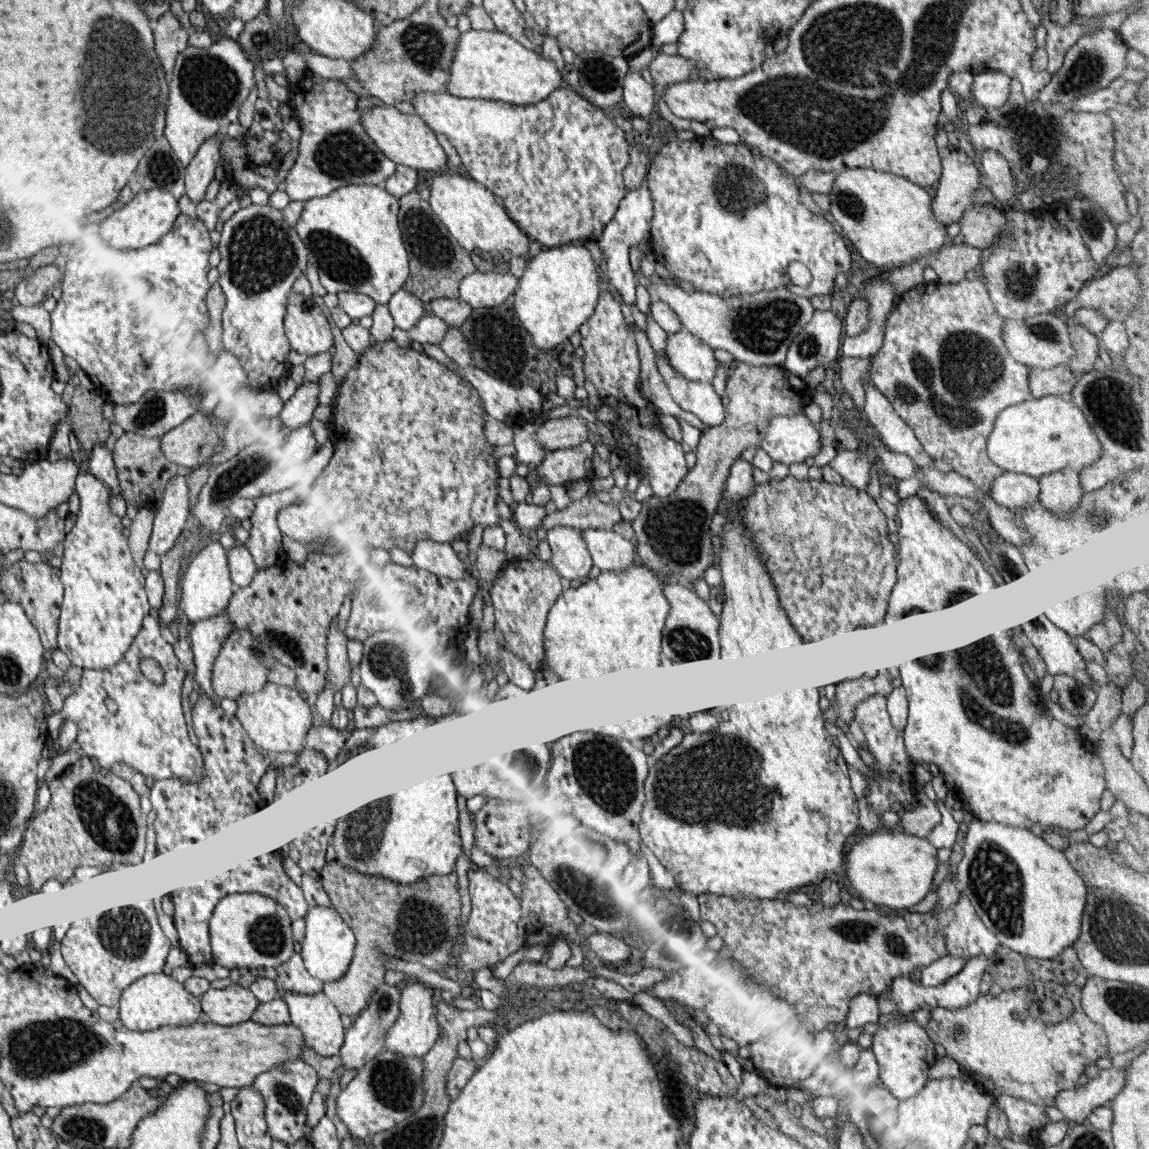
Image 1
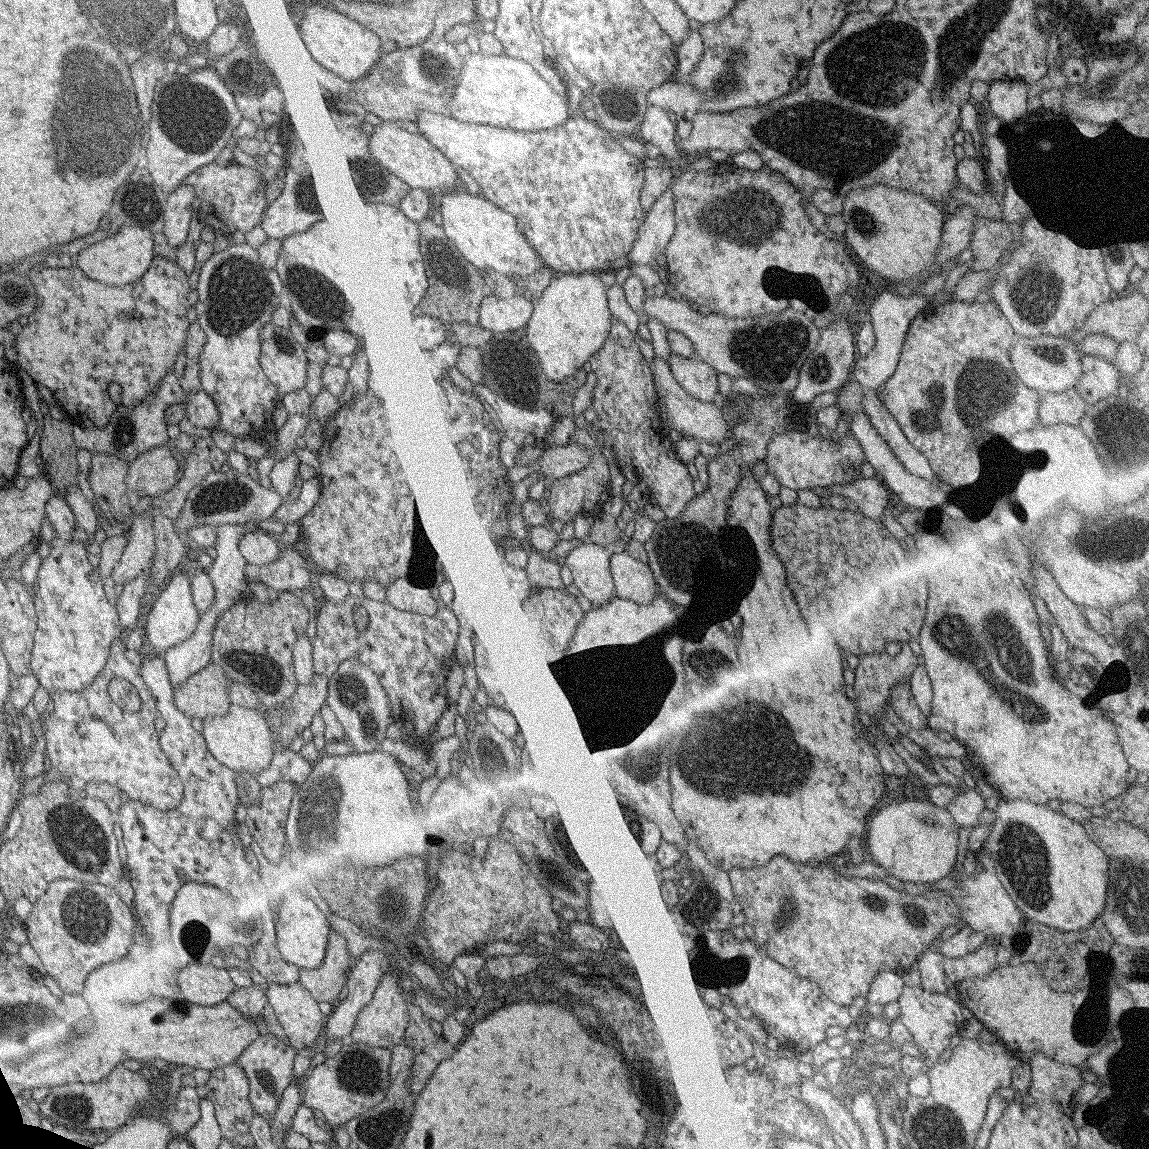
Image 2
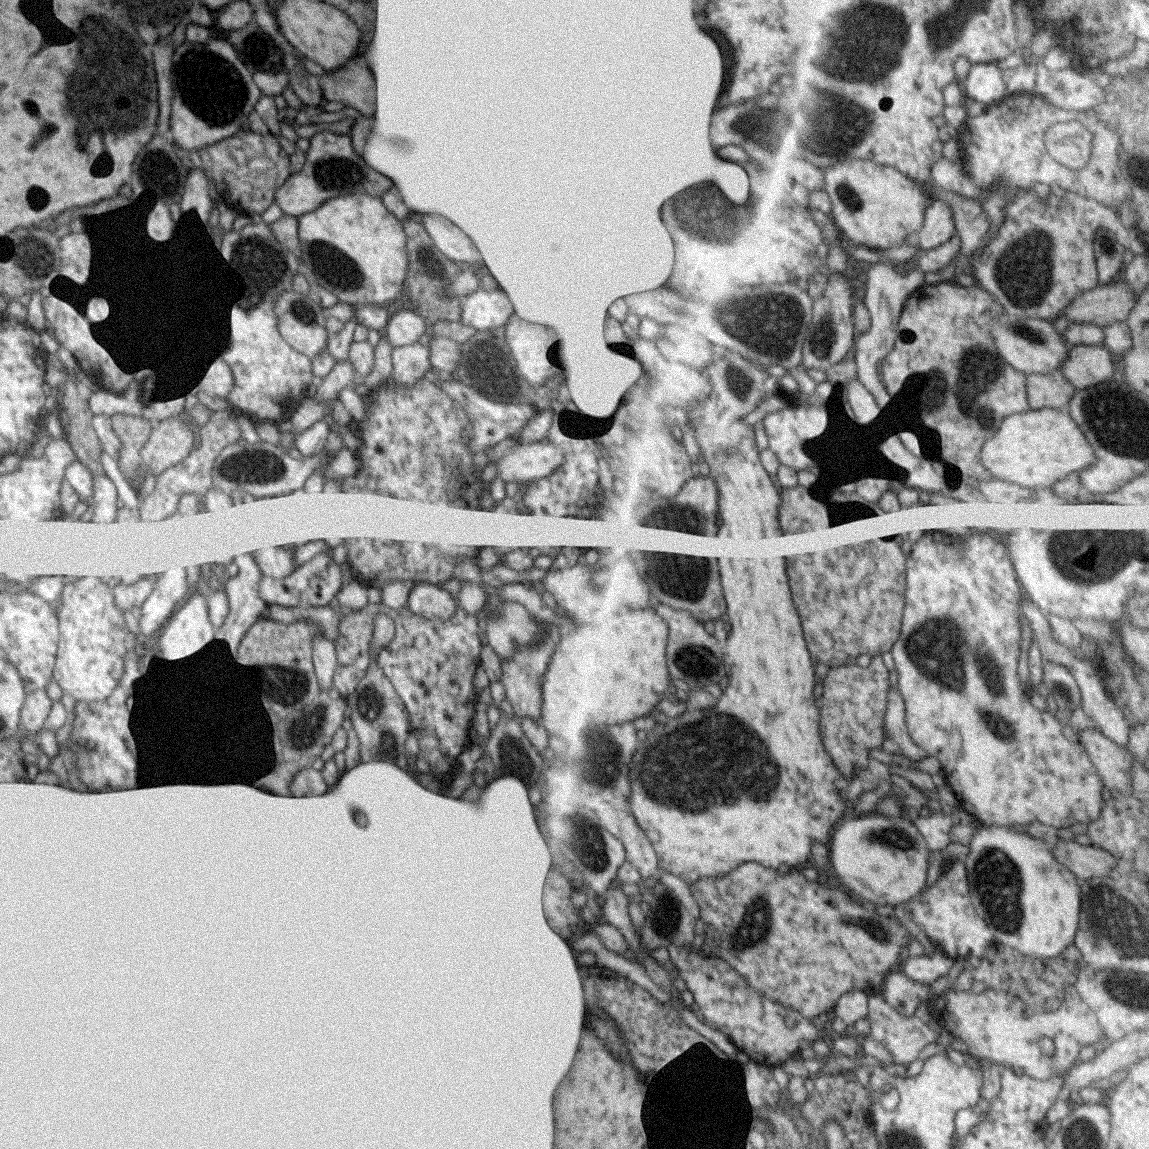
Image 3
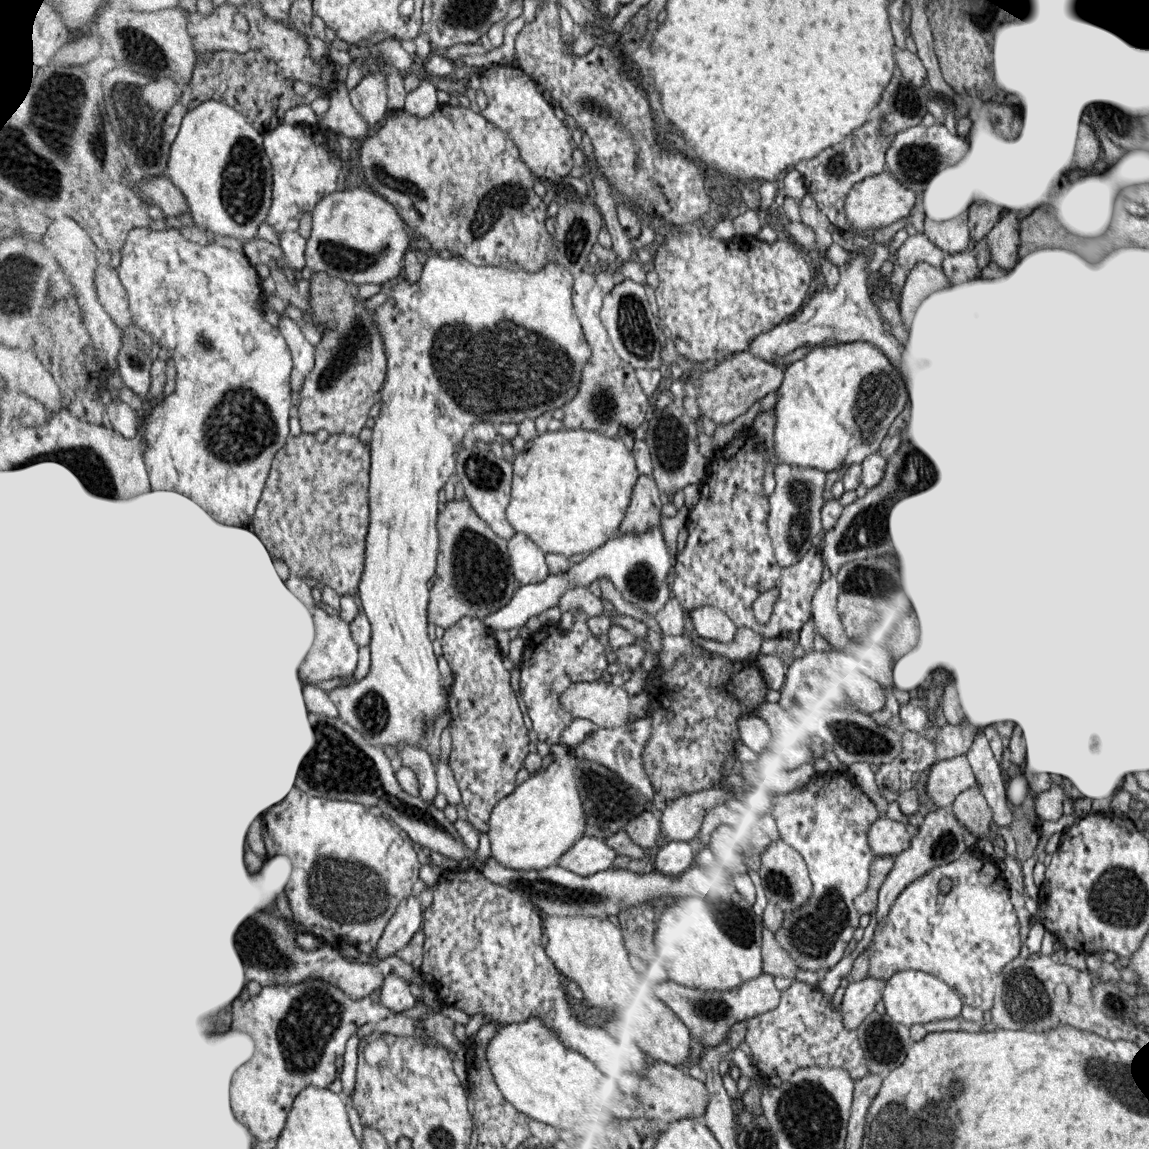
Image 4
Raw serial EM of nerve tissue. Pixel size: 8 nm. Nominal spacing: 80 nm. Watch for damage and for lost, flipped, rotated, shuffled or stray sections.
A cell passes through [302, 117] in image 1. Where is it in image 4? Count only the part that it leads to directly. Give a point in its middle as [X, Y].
[709, 1015]

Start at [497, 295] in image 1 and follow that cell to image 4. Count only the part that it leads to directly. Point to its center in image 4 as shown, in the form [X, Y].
[588, 855]

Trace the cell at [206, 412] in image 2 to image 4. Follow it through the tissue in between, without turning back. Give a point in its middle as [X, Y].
[885, 836]

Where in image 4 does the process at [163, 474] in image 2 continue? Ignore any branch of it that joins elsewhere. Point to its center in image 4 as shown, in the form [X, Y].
[945, 779]

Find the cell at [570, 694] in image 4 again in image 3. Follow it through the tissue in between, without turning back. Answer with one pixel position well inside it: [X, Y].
[536, 461]

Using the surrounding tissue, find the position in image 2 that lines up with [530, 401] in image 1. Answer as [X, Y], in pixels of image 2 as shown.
[551, 425]

